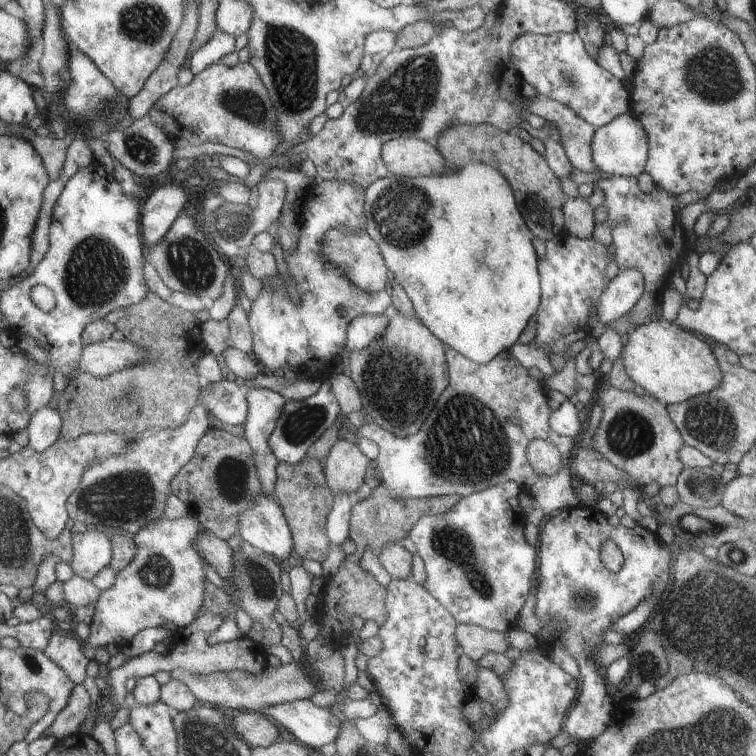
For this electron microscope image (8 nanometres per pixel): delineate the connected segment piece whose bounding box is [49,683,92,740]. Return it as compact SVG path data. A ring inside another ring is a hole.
M80 683L69 700L69 704L60 712L56 718L56 722L49 728L49 732L56 740L62 740L68 735L78 732L78 728L84 722L86 716L90 712L92 700L86 691L86 688Z

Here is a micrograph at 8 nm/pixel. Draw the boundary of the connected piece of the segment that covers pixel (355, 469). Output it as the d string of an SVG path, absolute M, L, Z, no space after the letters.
M340 438L332 447L326 458L326 476L327 484L333 488L334 492L346 493L356 498L356 490L358 486L364 482L364 474L366 474L366 466L368 466L368 458L360 452L361 448L352 442L346 442L346 439Z

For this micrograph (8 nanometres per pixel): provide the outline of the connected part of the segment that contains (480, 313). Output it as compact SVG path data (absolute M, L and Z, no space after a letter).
M479 161L462 168L458 174L452 176L432 175L421 177L401 177L389 174L381 179L375 180L368 188L365 188L365 230L377 241L385 264L389 267L392 281L399 283L409 296L415 316L421 321L430 332L434 333L441 341L451 346L462 356L469 357L475 363L485 365L501 354L502 350L514 346L522 334L522 330L528 326L528 320L537 314L540 302L540 279L538 276L538 256L532 246L532 238L535 234L524 224L525 217L521 212L520 205L516 204L510 184L494 170L494 166Z

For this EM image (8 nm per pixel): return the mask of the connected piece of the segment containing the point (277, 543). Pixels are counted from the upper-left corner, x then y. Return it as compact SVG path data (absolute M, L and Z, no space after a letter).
M261 494L254 508L239 516L239 534L254 548L288 561L293 549L293 535L286 519L278 501Z

